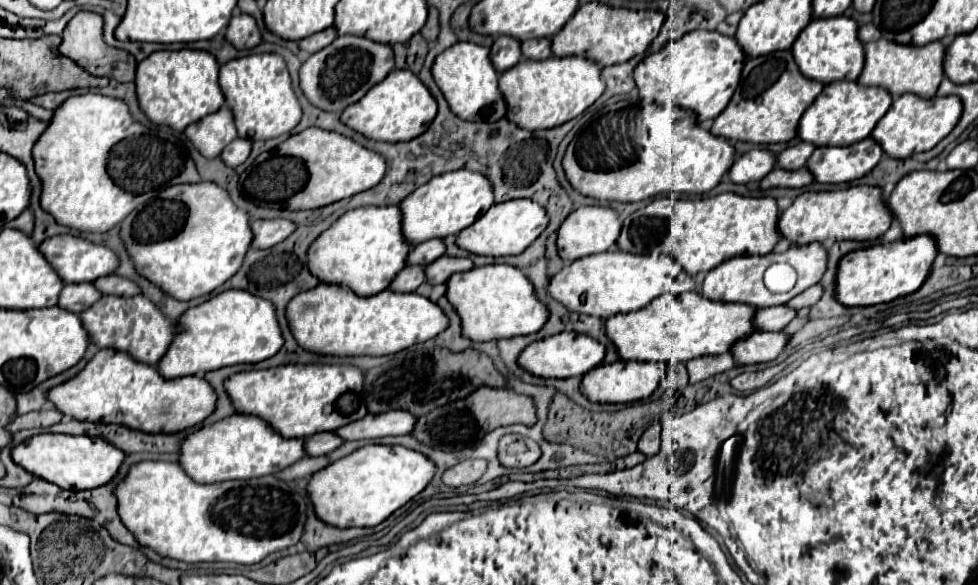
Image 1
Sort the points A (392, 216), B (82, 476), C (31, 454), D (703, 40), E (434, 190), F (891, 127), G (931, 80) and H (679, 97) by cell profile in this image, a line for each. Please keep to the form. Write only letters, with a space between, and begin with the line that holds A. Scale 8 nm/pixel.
A
B C
D H
E
F
G

